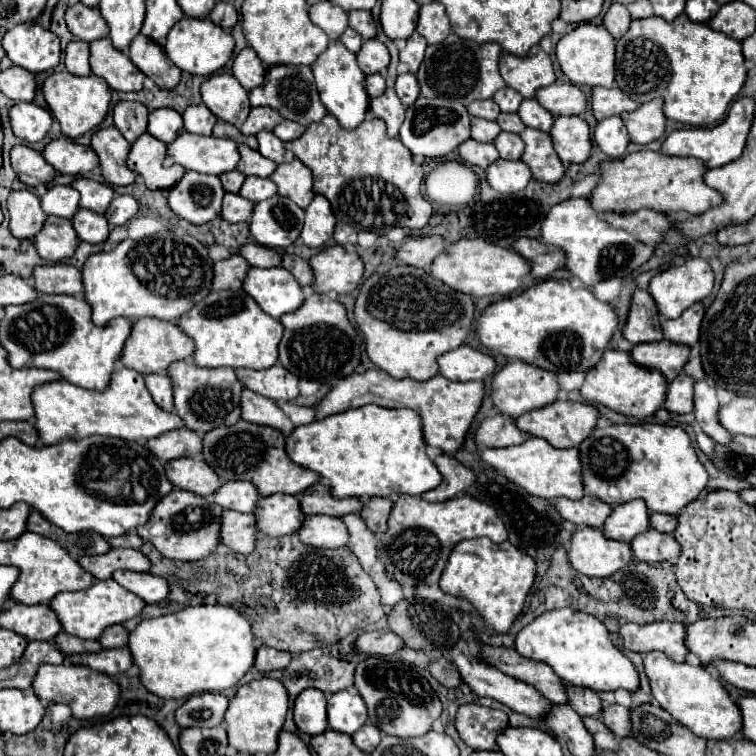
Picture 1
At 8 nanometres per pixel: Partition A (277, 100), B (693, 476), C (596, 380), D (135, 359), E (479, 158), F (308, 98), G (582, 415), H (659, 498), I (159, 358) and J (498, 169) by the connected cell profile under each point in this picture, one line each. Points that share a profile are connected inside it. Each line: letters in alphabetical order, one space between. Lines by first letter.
A F
B H
C
D I
E
G
J

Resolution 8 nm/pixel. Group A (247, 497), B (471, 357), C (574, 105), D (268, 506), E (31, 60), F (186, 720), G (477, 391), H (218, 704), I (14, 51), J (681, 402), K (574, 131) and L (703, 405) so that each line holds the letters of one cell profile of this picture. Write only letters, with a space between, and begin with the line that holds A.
A
B
C
D
E I
F H
G
J
K
L

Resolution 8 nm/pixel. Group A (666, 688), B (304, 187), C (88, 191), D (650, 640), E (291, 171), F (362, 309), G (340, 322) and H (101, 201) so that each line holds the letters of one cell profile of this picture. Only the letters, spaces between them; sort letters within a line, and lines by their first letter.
A
B E
C H
D
F
G

